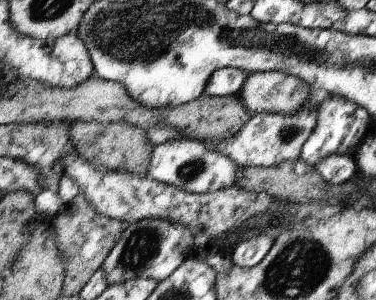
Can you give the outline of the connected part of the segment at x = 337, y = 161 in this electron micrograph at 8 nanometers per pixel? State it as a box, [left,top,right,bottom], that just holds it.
[314,154,359,188]

